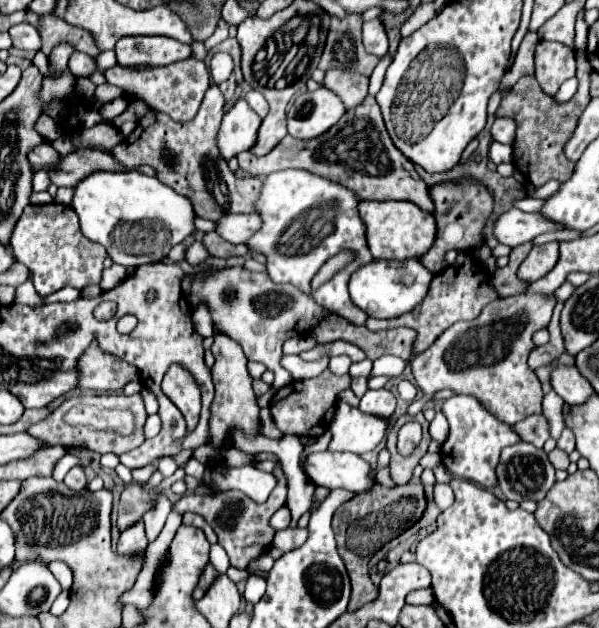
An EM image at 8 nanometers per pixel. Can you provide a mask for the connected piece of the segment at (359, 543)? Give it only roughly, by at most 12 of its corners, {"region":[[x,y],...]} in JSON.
{"region":[[422,484],[356,494],[334,512],[352,580],[348,612],[376,598],[368,562],[420,518]]}

